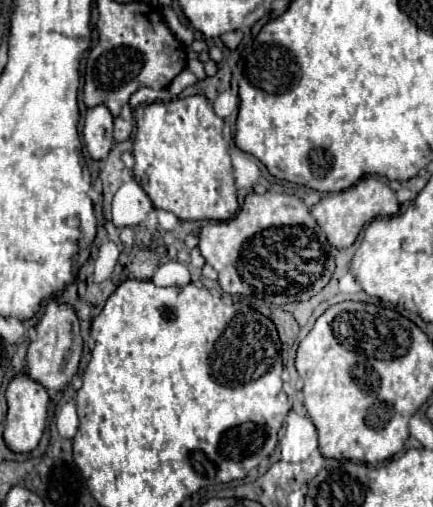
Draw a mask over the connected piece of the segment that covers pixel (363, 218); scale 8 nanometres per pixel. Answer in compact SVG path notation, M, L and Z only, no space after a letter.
M363 177L353 187L339 191L339 193L327 193L321 197L321 201L311 209L311 215L315 217L317 225L323 229L327 241L335 245L337 249L347 249L355 243L359 231L365 223L373 221L375 217L389 217L399 213L399 203L395 199L395 191L383 183L377 177Z

